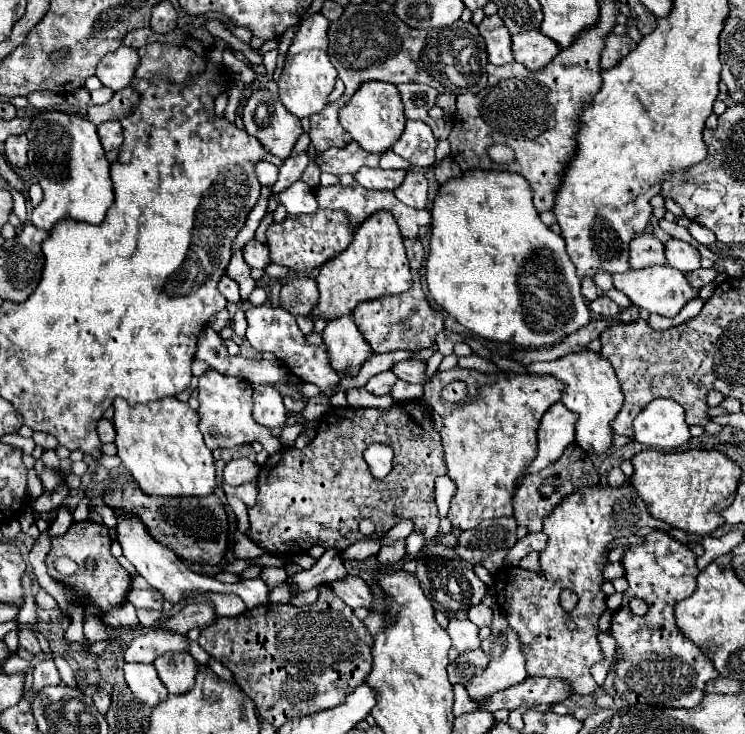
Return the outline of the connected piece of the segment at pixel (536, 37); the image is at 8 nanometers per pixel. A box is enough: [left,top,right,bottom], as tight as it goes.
[512,29,560,69]

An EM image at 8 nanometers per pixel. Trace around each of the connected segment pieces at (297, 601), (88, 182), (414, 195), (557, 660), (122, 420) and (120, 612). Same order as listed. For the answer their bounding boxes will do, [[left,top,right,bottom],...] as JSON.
[[290,589,318,607],[26,111,114,231],[394,171,428,207],[494,483,672,695],[114,397,216,497],[102,601,138,627]]

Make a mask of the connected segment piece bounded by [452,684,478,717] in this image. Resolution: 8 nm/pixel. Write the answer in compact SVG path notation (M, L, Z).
M455 684L453 687L454 704L452 710L455 717L477 710L477 704L470 700L465 686L462 688L461 685Z

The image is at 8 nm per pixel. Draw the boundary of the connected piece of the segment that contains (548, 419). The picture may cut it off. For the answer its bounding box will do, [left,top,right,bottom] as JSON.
[528,401,576,473]

